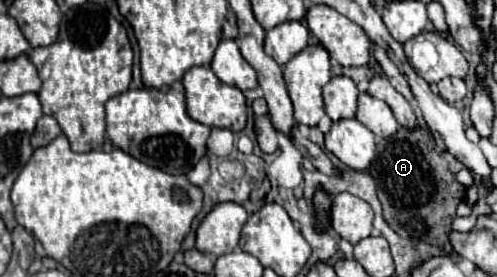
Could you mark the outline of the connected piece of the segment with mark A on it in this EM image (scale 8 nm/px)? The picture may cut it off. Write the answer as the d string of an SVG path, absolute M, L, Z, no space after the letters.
M416 127L416 129L398 129L392 137L382 139L378 143L378 153L372 165L368 167L368 173L376 181L376 191L378 199L384 209L384 219L386 223L398 233L398 235L408 235L410 231L406 229L406 221L414 215L422 215L428 233L422 233L424 241L430 245L436 245L444 251L450 251L450 223L456 217L456 207L466 195L466 187L458 183L456 173L464 165L448 155L448 151L436 151L434 139L428 129Z

